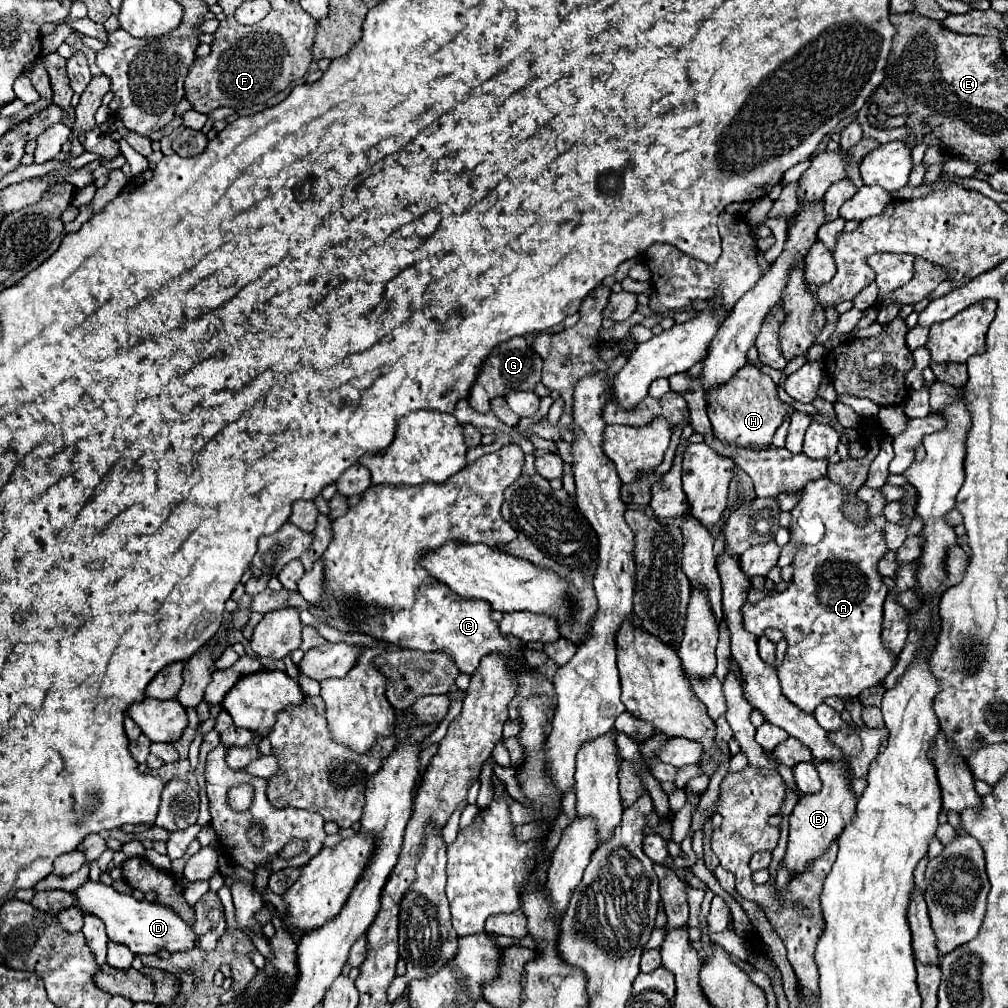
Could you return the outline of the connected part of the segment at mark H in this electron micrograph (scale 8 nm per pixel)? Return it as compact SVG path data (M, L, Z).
M744 365L744 369L724 385L724 389L716 389L716 393L712 393L712 429L716 437L730 447L760 451L770 445L772 435L786 413L788 405L778 397L776 383L754 365Z

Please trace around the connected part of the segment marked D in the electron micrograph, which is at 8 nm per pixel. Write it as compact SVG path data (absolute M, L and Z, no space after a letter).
M86 881L84 887L80 887L76 891L78 903L76 907L82 913L92 913L96 917L100 917L106 925L106 933L112 941L126 945L134 955L152 955L152 953L160 953L162 949L166 949L168 953L178 953L178 951L190 951L194 947L198 947L198 937L192 929L192 925L188 921L184 921L174 909L164 907L160 903L150 903L146 899L138 901L132 895L124 895L118 893L116 889L104 885L104 883L94 883L94 881Z

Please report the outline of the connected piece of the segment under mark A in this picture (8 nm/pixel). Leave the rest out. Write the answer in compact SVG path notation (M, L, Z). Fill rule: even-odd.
M828 477L814 479L800 491L798 505L790 511L790 543L796 547L792 561L792 581L786 591L772 593L758 603L746 603L742 609L744 625L756 633L756 629L780 629L788 641L786 657L778 669L778 679L782 683L782 693L800 709L812 713L824 697L858 697L864 689L882 683L882 679L894 669L898 655L890 651L882 639L882 605L888 595L884 577L878 571L878 561L888 553L884 527L888 519L884 517L884 507L888 505L882 489L872 489L862 485L856 497L872 507L870 531L854 525L842 513L844 491L832 483Z

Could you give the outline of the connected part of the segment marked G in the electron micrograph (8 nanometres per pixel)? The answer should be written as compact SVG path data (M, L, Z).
M512 337L510 341L502 343L492 351L492 355L484 361L482 365L482 375L478 375L468 403L478 411L478 413L488 413L490 411L490 401L494 397L504 397L512 389L520 391L534 391L534 387L540 383L540 371L542 371L542 357L526 343L524 337Z

